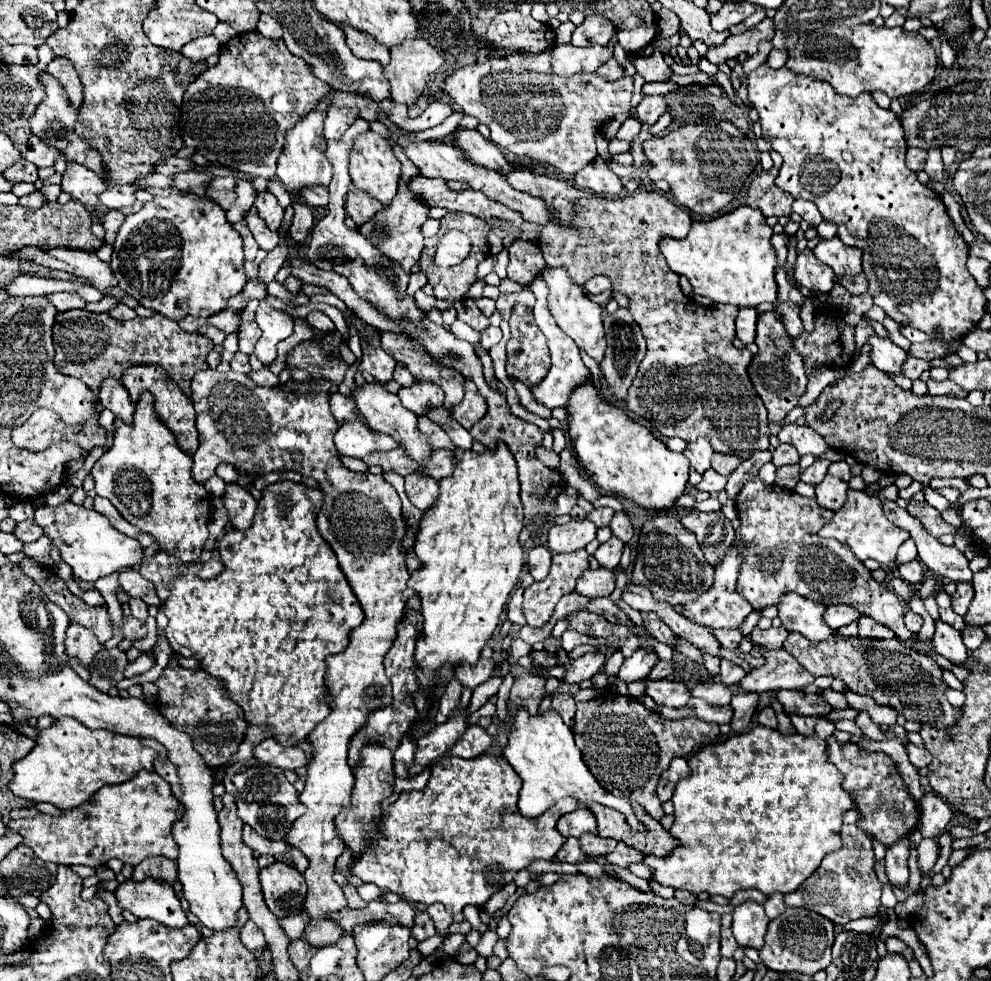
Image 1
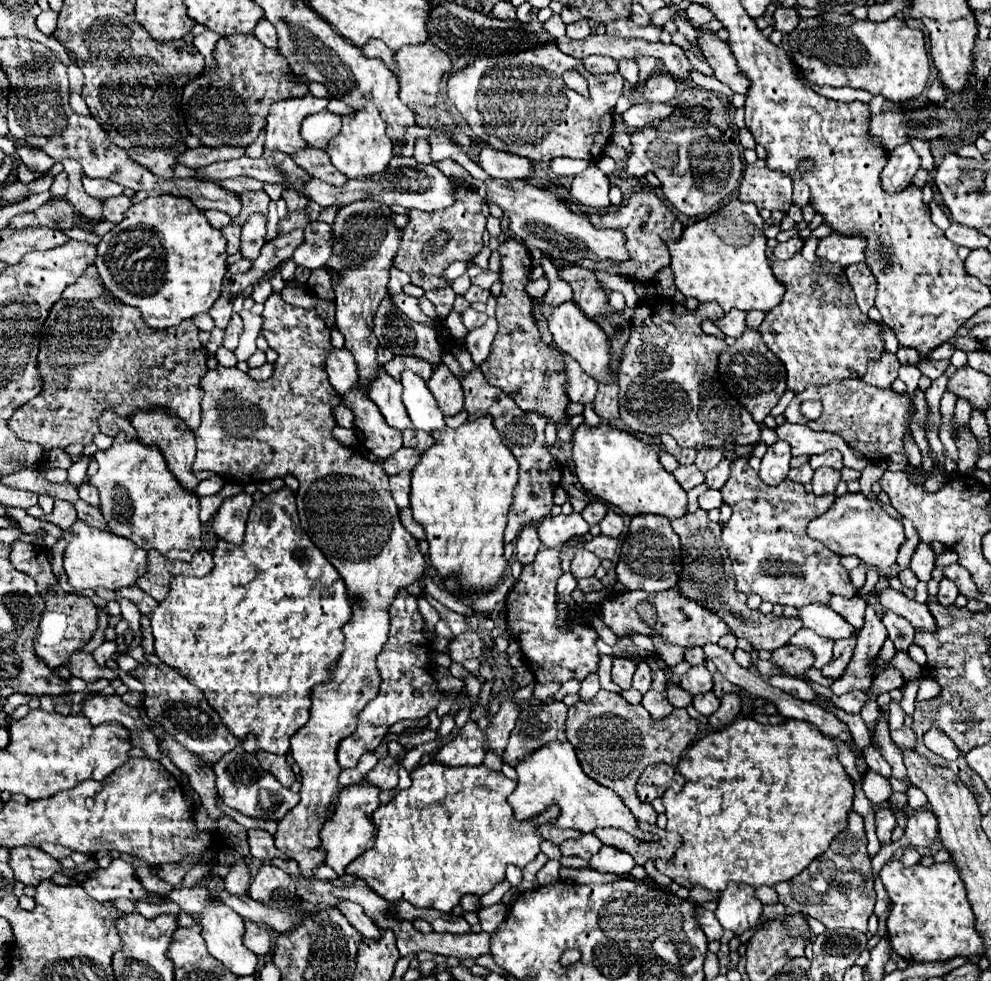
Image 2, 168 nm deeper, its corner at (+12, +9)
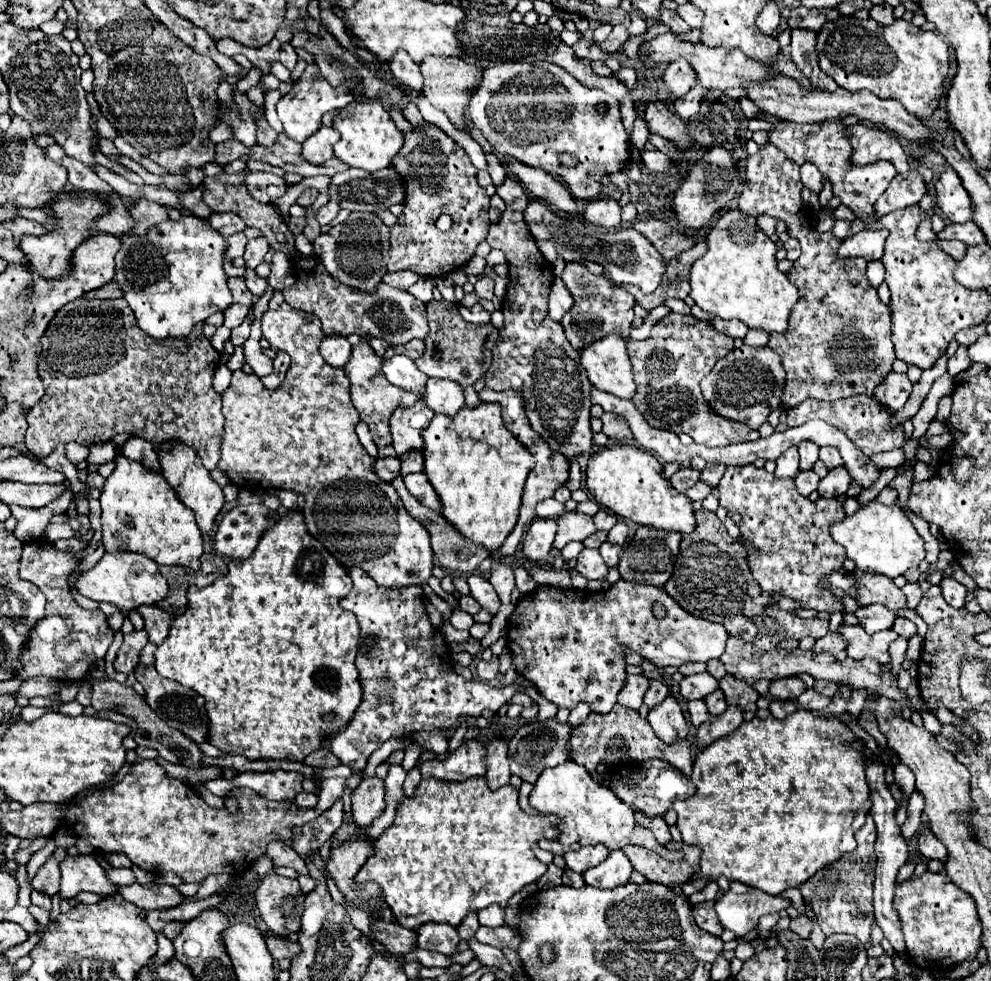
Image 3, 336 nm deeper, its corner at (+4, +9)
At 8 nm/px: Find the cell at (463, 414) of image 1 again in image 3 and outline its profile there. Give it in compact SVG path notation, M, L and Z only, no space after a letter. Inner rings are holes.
M428 379L426 385L426 405L438 413L438 415L456 415L460 407L464 407L464 395L462 387L458 383L452 383L448 379Z

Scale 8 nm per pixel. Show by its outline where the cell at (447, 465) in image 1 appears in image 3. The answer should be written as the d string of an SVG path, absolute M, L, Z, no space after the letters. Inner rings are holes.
M384 457L384 459L376 459L376 475L382 479L382 481L392 481L394 477L400 475L400 457Z

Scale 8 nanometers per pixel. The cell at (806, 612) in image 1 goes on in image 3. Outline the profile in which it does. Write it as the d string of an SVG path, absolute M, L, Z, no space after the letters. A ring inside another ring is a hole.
M844 621L838 627L838 635L844 635L844 641L848 643L848 657L852 659L864 659L872 657L878 663L886 663L890 659L888 645L898 637L896 631L880 631L876 635L868 635L860 625L846 625Z

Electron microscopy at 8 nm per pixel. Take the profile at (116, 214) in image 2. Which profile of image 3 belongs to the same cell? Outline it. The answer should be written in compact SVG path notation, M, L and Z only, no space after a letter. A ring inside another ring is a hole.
M146 199L132 201L130 215L132 215L134 221L148 221L152 225L158 225L164 219L168 219L168 213L166 213L166 209L162 205L154 203L154 201L146 201Z

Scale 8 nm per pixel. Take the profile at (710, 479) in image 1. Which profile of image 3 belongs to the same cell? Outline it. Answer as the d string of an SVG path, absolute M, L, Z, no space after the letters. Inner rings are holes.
M682 467L678 473L672 475L672 485L680 491L680 493L686 493L694 483L700 481L700 471L692 469L692 467Z

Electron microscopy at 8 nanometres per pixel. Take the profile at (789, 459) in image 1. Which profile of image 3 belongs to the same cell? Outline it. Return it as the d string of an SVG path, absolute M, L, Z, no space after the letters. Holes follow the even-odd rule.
M790 447L788 451L784 451L784 455L780 455L776 459L776 477L796 477L800 473L800 465L798 465L798 451L796 447Z

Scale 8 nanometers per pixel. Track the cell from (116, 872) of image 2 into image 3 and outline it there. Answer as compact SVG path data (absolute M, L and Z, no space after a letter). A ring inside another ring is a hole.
M78 855L76 859L66 857L60 865L62 887L60 897L72 899L80 891L90 891L96 895L114 895L116 883L106 877L106 871L90 855Z

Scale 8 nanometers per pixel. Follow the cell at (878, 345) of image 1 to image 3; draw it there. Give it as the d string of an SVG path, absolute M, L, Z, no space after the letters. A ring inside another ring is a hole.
M890 371L886 377L884 377L884 383L880 383L880 387L876 387L874 391L874 397L886 405L888 409L892 411L898 411L904 407L904 403L908 401L908 395L912 391L912 383L908 379L906 373L896 373L896 371Z

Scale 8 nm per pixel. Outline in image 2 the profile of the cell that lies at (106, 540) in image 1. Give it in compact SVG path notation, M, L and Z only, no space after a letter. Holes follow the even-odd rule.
M76 521L68 531L64 531L68 547L64 551L64 569L68 583L74 589L110 589L118 591L122 587L134 587L136 579L146 573L146 551L140 551L132 541L120 539L108 531L94 529L84 521Z

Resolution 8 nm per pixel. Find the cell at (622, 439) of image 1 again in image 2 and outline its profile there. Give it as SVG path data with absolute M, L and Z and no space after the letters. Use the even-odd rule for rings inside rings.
M600 423L598 427L580 425L572 437L572 459L584 491L618 507L630 517L652 513L672 521L688 513L686 491L676 483L672 473L664 471L658 453L616 427L608 427L606 423Z

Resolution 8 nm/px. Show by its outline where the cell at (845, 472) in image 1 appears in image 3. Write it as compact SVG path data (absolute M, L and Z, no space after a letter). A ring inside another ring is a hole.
M822 447L822 449L820 449L820 461L822 461L828 469L834 469L834 467L840 467L840 465L842 465L842 457L840 457L840 453L836 451L836 447Z

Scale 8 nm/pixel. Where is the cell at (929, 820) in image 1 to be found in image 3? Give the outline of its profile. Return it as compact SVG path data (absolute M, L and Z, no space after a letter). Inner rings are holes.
M922 829L918 833L918 849L928 859L942 859L944 861L948 857L946 847L940 843L940 839L936 839L936 835L932 835L930 829Z

